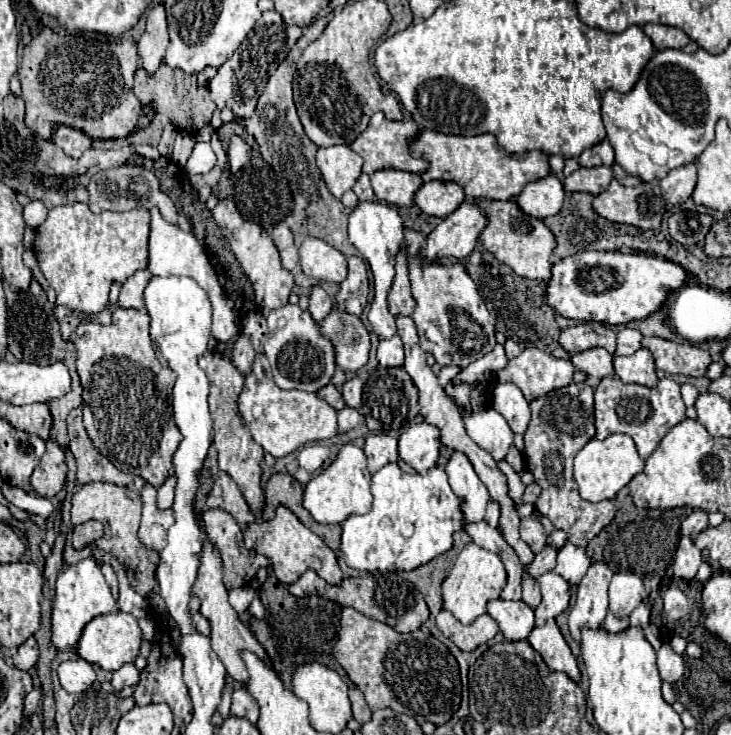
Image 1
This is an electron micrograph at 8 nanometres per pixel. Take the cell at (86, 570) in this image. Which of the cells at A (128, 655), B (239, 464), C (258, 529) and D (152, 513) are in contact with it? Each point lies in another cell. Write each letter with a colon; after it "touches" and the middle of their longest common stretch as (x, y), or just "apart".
A: touches (89, 622)
B: apart
C: apart
D: apart

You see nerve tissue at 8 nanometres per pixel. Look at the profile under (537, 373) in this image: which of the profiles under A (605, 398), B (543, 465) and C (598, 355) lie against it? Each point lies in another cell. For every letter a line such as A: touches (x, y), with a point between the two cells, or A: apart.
A: apart
B: touches (550, 390)
C: touches (573, 364)

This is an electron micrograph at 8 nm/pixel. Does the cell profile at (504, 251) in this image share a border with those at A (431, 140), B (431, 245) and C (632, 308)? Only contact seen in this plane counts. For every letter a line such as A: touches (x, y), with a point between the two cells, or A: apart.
A: touches (497, 199)
B: touches (486, 222)
C: touches (550, 273)

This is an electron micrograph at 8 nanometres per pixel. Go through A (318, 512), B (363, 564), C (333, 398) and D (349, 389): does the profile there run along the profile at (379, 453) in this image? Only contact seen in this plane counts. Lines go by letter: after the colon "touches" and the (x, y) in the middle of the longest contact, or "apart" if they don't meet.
A: touches (366, 459)
B: touches (383, 466)
C: apart
D: apart

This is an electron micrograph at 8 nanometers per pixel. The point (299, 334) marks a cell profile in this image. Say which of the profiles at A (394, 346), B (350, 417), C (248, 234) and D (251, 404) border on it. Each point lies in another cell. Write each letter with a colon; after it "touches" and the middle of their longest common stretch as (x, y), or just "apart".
A: apart
B: apart
C: touches (277, 309)
D: touches (277, 384)

